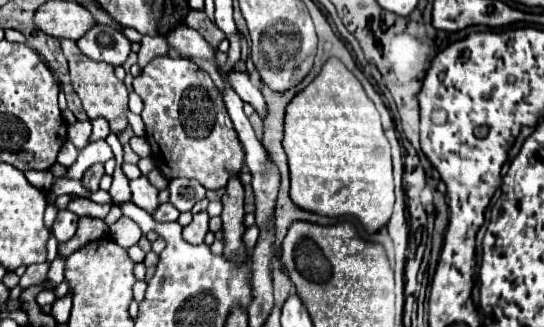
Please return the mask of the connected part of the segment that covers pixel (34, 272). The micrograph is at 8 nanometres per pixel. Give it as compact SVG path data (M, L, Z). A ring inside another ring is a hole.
M33 264L33 266L29 266L27 272L21 276L19 286L21 286L23 290L29 288L29 286L37 286L37 284L41 284L41 282L45 280L45 276L47 276L47 264Z

